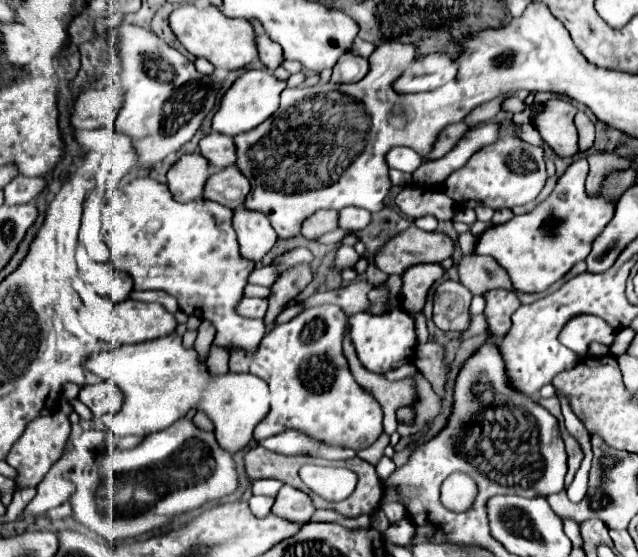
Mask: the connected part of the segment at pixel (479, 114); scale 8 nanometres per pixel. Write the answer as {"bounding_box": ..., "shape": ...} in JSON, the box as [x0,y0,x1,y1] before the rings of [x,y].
{"bounding_box":[462,94,512,128],"shape":[[[504,94],[504,96],[496,98],[496,100],[490,100],[488,104],[482,104],[482,106],[478,106],[478,108],[474,108],[462,122],[464,122],[466,126],[474,128],[474,126],[478,126],[478,124],[482,124],[482,122],[494,120],[496,114],[500,112],[500,102],[502,102],[506,96],[512,96],[512,94]]]}

